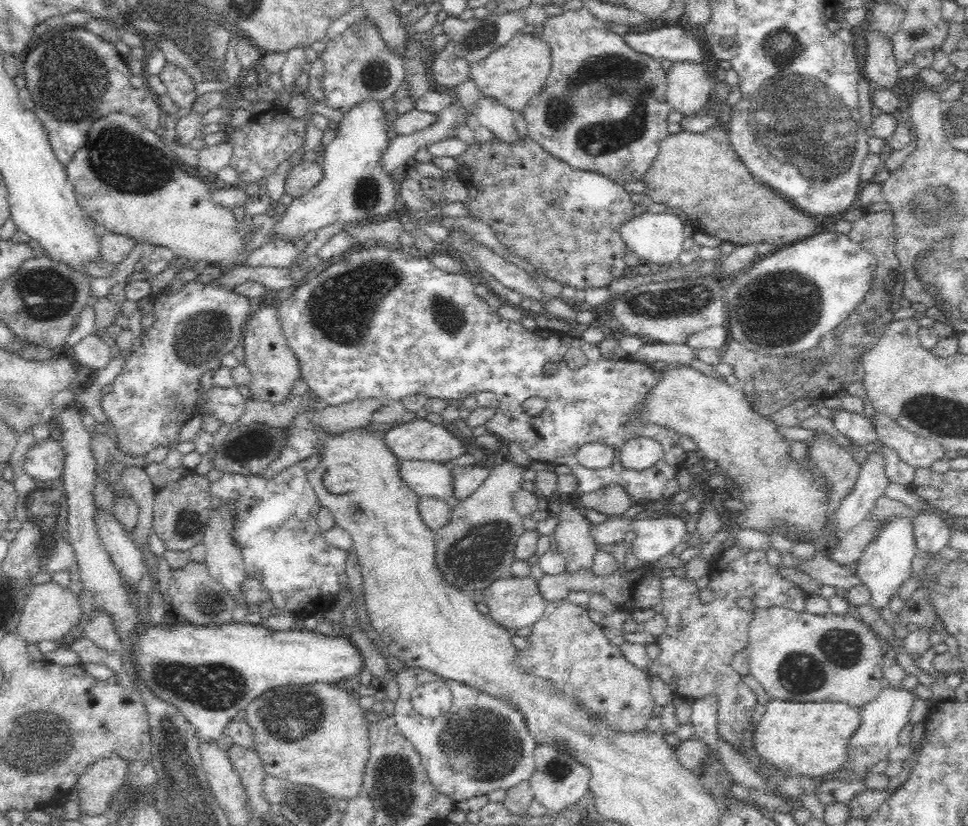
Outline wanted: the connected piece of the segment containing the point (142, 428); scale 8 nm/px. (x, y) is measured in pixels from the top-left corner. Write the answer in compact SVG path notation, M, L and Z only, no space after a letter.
M188 282L184 288L176 292L164 290L164 294L154 300L154 324L148 328L142 346L126 358L122 372L116 376L114 384L102 396L102 410L108 422L116 428L120 446L118 450L132 456L146 456L154 452L158 446L176 448L176 438L180 430L198 416L198 388L200 378L208 370L218 370L220 360L226 354L232 354L236 346L244 344L244 330L248 320L252 318L252 302L250 298L236 294L234 288Z

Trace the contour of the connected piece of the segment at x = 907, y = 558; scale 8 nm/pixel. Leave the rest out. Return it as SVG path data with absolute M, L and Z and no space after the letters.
M896 518L896 522L882 522L876 540L872 540L872 546L864 552L864 556L856 562L858 564L858 578L860 582L870 590L872 598L870 604L874 610L888 608L888 602L892 596L898 596L898 590L904 582L910 578L912 560L916 556L916 540L914 540L914 526L912 518Z

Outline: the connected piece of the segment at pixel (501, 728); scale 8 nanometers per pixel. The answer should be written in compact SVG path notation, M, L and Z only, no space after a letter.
M406 668L396 674L400 698L394 702L392 718L396 720L400 734L412 742L412 748L420 754L422 766L436 792L450 798L450 802L460 804L476 796L488 796L496 790L508 792L522 782L530 782L536 772L534 752L538 742L532 738L518 708L510 700L494 698L474 686L444 680L452 692L452 708L438 718L422 718L412 710L412 692L434 680L442 678L422 668Z

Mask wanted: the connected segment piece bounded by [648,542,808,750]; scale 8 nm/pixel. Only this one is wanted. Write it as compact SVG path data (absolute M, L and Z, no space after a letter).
M734 542L728 544L726 552L712 560L710 568L710 590L714 592L714 600L708 604L696 604L682 590L674 598L674 576L662 578L662 616L666 618L666 630L658 636L658 646L662 654L648 668L648 680L660 678L670 686L674 696L692 696L702 700L706 696L716 696L718 700L718 736L726 740L734 750L740 750L744 740L744 730L750 724L756 694L742 682L734 666L734 654L748 648L748 626L754 618L754 610L744 610L736 602L740 598L748 598L754 608L790 608L794 612L806 612L808 596L802 588L784 580L778 574L778 568L768 564L768 556L764 550L744 552Z

